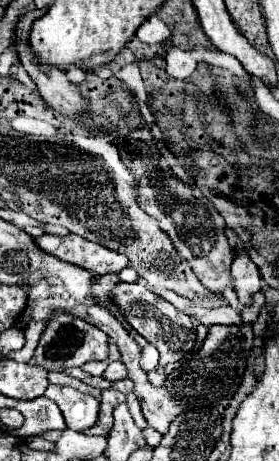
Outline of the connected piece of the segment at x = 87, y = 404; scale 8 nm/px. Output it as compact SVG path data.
M49 384L45 390L47 398L57 402L59 410L65 416L67 428L71 430L87 430L97 422L99 416L99 400L91 394L83 394L75 388L61 388Z

